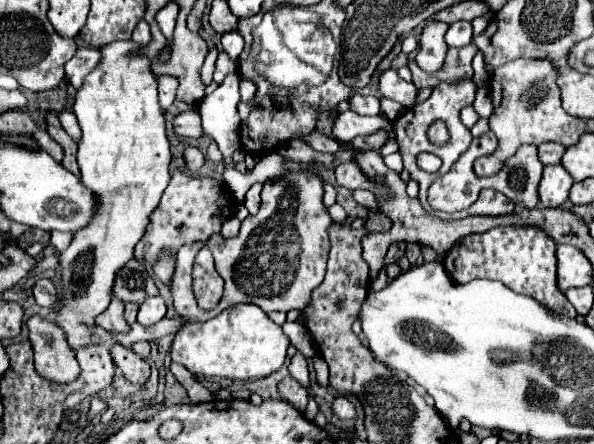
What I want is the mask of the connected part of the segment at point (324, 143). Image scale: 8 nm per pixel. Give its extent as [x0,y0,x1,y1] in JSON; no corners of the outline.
[301,130,339,154]

